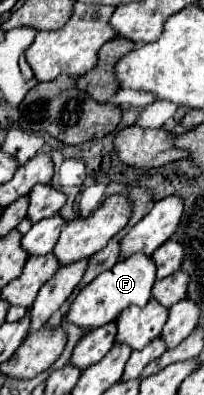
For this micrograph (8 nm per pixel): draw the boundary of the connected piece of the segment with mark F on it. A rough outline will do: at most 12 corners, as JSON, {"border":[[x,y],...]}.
{"border":[[133,255],[85,285],[65,321],[85,333],[145,307],[151,257]]}

